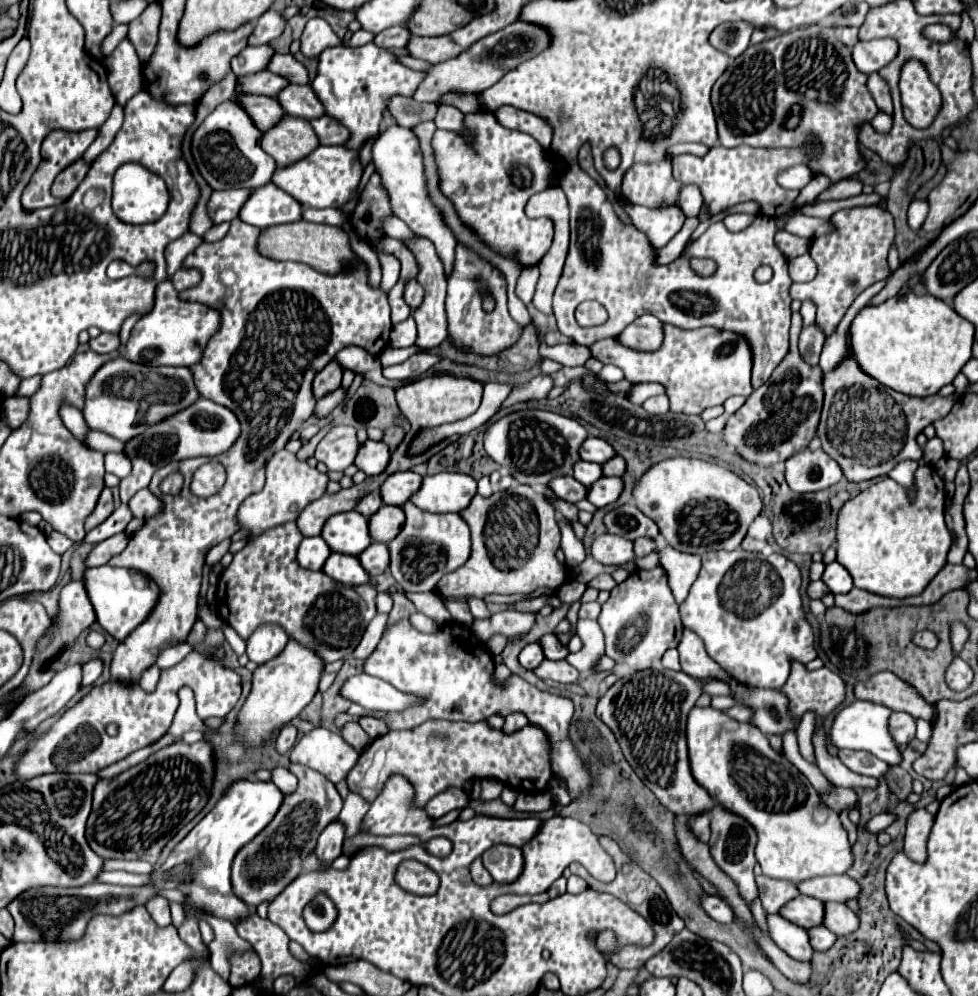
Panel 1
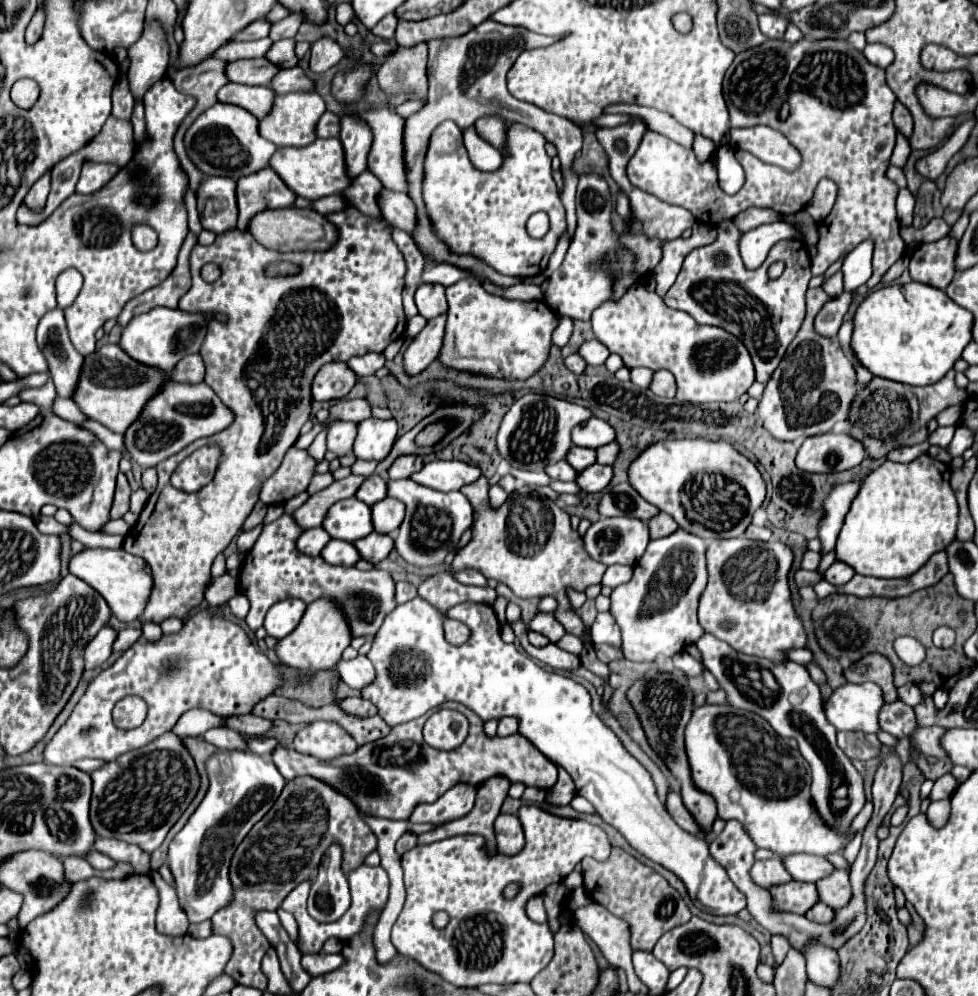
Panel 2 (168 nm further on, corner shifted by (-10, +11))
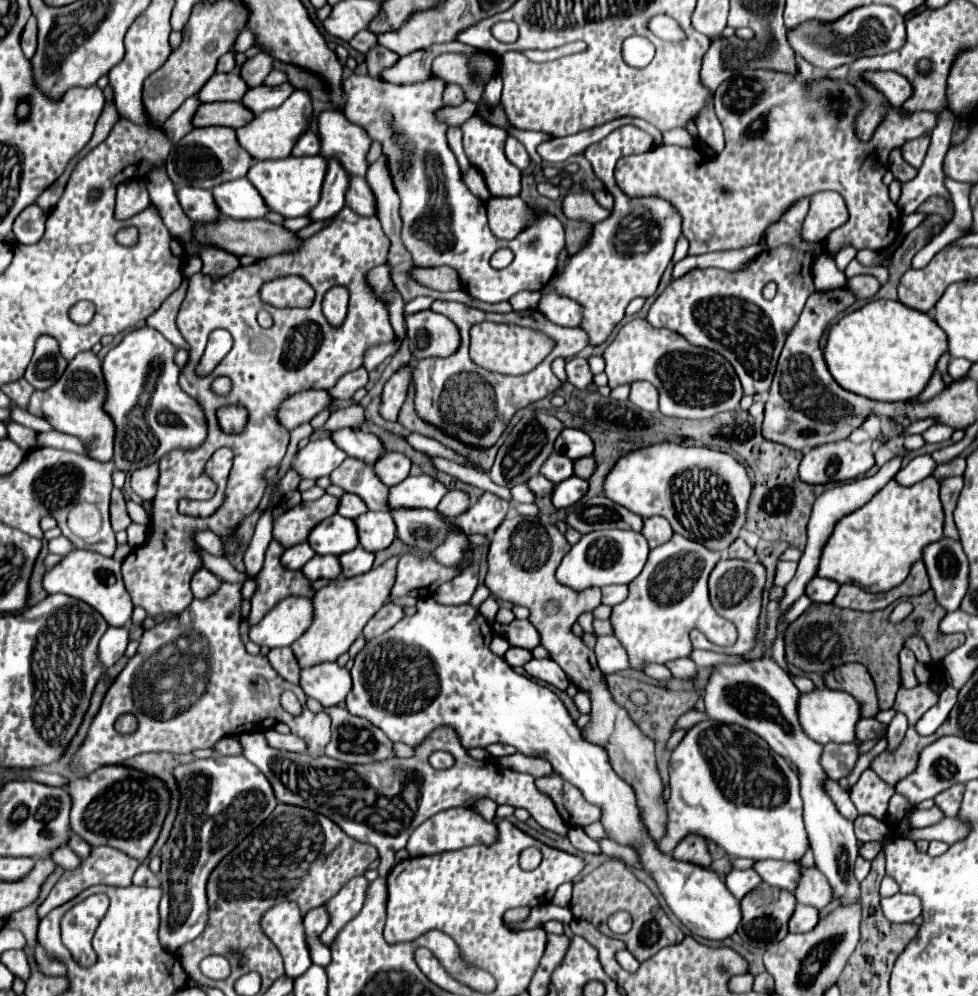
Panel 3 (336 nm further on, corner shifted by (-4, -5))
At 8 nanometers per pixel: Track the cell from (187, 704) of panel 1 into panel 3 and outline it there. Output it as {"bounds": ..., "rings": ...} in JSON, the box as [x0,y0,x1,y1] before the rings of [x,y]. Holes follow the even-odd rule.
{"bounds":[262,728,306,752],"rings":[[[274,728],[264,730],[262,734],[264,734],[264,738],[266,738],[268,746],[278,748],[278,750],[288,750],[288,752],[304,752],[304,748],[306,748],[306,744],[304,744],[300,738],[296,738],[296,736],[292,736],[292,734],[280,734],[280,732],[276,732]]]}

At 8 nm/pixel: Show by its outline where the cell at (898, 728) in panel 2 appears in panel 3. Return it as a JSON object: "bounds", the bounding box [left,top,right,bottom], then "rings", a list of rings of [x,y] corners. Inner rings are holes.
{"bounds":[856,718,886,742],"rings":[[[862,718],[860,724],[856,726],[856,738],[858,742],[866,742],[866,740],[876,740],[882,738],[886,734],[886,724],[878,722],[876,718]]]}

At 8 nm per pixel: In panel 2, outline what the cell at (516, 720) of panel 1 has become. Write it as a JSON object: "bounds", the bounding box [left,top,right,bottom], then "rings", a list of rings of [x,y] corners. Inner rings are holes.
{"bounds":[498,718,518,736],"rings":[[[504,718],[504,720],[500,720],[500,724],[498,724],[498,736],[510,736],[510,734],[516,734],[516,732],[518,732],[516,718]]]}

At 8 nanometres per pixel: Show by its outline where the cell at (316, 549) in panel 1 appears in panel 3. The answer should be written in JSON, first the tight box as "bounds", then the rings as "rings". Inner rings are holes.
{"bounds":[282,542,316,570],"rings":[[[304,542],[304,544],[300,544],[300,546],[292,546],[292,548],[288,548],[288,550],[284,552],[282,564],[284,564],[286,568],[290,568],[290,570],[302,570],[304,564],[314,558],[314,554],[316,554],[316,552],[310,548],[310,544]]]}

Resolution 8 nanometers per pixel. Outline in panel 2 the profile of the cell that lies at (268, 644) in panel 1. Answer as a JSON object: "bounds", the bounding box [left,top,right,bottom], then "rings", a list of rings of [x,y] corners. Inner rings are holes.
{"bounds":[264,598,306,638],"rings":[[[298,598],[282,600],[282,602],[274,604],[268,610],[266,620],[264,620],[264,628],[266,628],[268,636],[274,636],[274,638],[288,636],[298,626],[304,610],[306,610],[306,604]]]}

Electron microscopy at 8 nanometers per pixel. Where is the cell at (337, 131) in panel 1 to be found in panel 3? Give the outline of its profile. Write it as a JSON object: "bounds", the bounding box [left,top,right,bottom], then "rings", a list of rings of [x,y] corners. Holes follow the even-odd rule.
{"bounds":[292,130,320,156],"rings":[[[306,130],[306,132],[300,136],[300,140],[296,142],[292,154],[294,154],[294,156],[320,154],[320,140],[318,140],[318,136],[316,136],[312,130]]]}

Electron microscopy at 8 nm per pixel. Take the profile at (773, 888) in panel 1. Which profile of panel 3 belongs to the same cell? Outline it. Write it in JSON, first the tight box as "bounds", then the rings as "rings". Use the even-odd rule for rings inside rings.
{"bounds":[726,870,760,900],"rings":[[[732,870],[728,876],[726,876],[726,886],[728,890],[738,898],[742,900],[748,892],[752,892],[756,886],[760,886],[760,876],[756,870]]]}

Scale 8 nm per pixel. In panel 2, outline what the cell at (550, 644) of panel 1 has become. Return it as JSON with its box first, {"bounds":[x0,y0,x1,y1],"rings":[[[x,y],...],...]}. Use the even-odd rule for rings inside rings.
{"bounds":[530,612,566,642],"rings":[[[538,612],[538,616],[534,616],[530,620],[530,630],[538,632],[538,634],[544,634],[550,642],[560,640],[566,634],[566,630],[562,628],[562,624],[550,612]]]}

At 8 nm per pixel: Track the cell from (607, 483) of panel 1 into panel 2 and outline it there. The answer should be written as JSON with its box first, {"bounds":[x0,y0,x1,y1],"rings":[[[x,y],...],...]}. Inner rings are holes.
{"bounds":[576,464,612,492],"rings":[[[592,464],[590,468],[586,468],[578,474],[576,484],[584,492],[600,492],[602,488],[608,486],[610,480],[612,480],[612,468],[610,466]]]}

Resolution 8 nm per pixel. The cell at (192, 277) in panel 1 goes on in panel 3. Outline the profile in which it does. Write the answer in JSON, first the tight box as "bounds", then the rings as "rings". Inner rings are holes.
{"bounds":[146,276,188,348],"rings":[[[184,276],[180,288],[176,288],[176,290],[162,302],[162,306],[160,306],[154,314],[150,314],[150,316],[146,318],[146,324],[148,324],[150,328],[162,332],[162,334],[164,334],[172,344],[176,344],[178,348],[188,348],[188,346],[184,344],[184,338],[180,336],[178,328],[176,328],[176,322],[174,322],[174,320],[176,320],[176,314],[178,314],[178,308],[180,308],[180,304],[184,302],[186,290],[188,290],[188,276]]]}

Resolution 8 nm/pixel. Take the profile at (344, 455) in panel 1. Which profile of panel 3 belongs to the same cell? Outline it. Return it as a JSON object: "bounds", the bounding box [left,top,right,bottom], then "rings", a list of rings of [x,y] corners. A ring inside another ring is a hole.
{"bounds":[292,438,346,478],"rings":[[[322,438],[316,442],[308,442],[306,448],[298,450],[292,468],[302,478],[322,478],[328,476],[344,458],[346,454],[330,438]]]}

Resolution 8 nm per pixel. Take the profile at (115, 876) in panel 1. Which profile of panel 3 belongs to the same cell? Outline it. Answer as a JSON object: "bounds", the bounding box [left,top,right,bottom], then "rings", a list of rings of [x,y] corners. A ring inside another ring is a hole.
{"bounds":[52,846,82,870],"rings":[[[64,846],[60,852],[56,852],[56,856],[52,856],[52,860],[58,866],[62,866],[64,870],[72,870],[72,868],[78,868],[82,864],[82,860],[68,846]]]}

